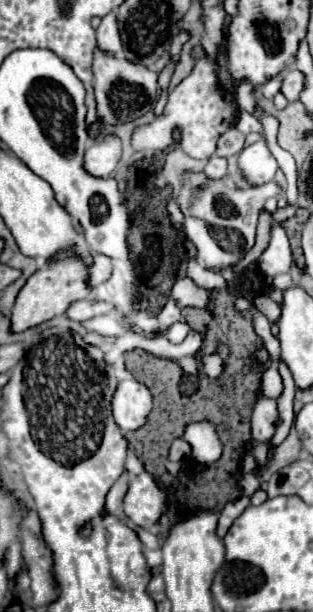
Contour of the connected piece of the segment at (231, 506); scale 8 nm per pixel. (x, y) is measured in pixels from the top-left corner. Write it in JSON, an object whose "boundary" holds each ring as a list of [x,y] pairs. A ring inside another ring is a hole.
{"boundary":[[[239,496],[237,500],[225,504],[225,508],[221,510],[221,516],[219,516],[219,526],[217,526],[217,536],[219,536],[219,538],[223,538],[223,536],[227,534],[229,526],[233,524],[233,520],[235,520],[237,516],[241,516],[247,506],[249,506],[249,498],[247,498],[247,496]]]}

